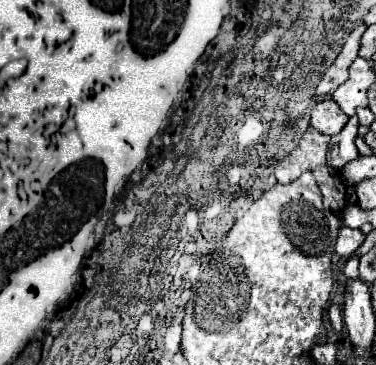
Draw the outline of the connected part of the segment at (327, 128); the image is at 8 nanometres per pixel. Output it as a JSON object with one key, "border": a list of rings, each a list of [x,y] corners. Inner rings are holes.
{"border":[[[324,100],[318,102],[312,108],[312,118],[310,118],[310,126],[314,126],[318,132],[322,134],[338,134],[348,122],[348,116],[338,108],[338,104],[334,104],[334,100]]]}

